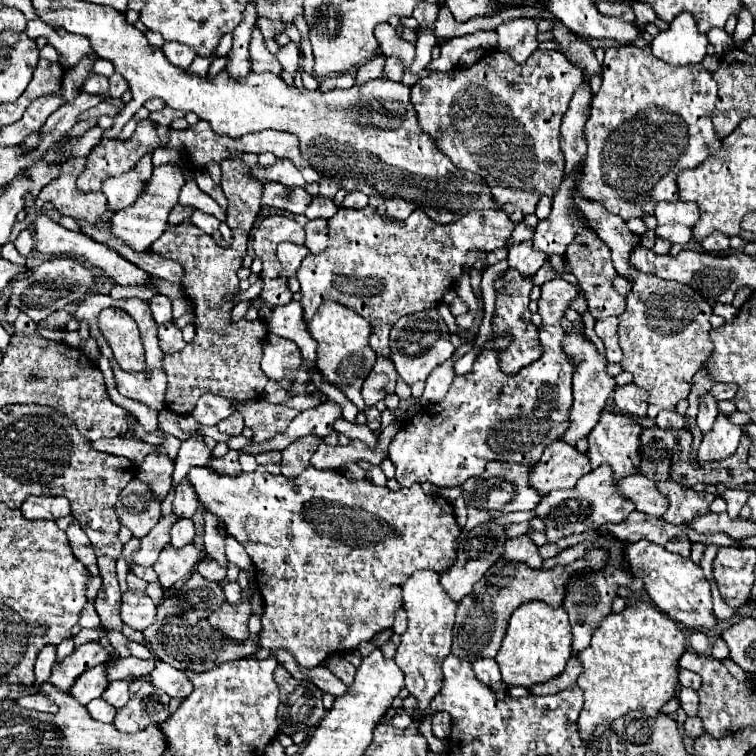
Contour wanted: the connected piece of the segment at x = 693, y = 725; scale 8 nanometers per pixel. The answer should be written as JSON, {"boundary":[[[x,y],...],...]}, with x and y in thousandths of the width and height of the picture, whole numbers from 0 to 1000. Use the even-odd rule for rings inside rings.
{"boundary":[[[925,947],[909,950],[909,952],[906,952],[906,958],[903,958],[903,966],[906,966],[906,971],[909,971],[909,974],[914,974],[914,976],[925,976],[925,974],[933,968]]]}

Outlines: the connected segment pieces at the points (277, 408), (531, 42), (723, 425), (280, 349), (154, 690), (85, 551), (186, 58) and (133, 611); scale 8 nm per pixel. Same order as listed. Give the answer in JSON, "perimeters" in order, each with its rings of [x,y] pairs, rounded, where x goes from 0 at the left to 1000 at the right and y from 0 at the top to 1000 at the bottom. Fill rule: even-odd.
{"perimeters":[[[[351,526],[313,534],[313,542],[324,553],[324,563],[335,569],[335,585],[345,587],[377,571],[382,558],[396,548],[374,534],[356,534]]],[[[684,24],[665,29],[657,37],[657,63],[671,69],[684,85],[692,85],[710,63],[710,32],[702,24]]],[[[951,548],[940,571],[930,577],[930,585],[925,590],[922,608],[925,611],[948,611],[964,606],[980,582],[980,566],[967,561],[959,548]]],[[[356,442],[351,447],[345,487],[356,503],[361,503],[372,513],[382,516],[388,508],[388,500],[382,495],[393,495],[393,489],[398,487],[398,466],[396,466],[393,455],[380,447]]],[[[181,897],[171,905],[171,931],[155,939],[149,952],[160,968],[184,968],[197,958],[210,958],[224,950],[224,921],[200,902]]],[[[97,690],[89,701],[89,712],[91,712],[91,720],[97,725],[97,733],[102,735],[102,741],[107,741],[112,749],[120,749],[126,746],[126,730],[123,730],[123,722],[118,720],[118,712],[112,709],[112,704],[107,701],[107,696],[102,690]]],[[[218,56],[213,66],[218,69],[218,77],[229,87],[237,87],[237,90],[247,90],[258,77],[258,69],[250,61],[242,61],[242,58],[234,58],[234,56]]],[[[168,780],[163,786],[160,820],[165,828],[176,833],[192,833],[197,825],[202,825],[205,812],[208,812],[208,802],[200,796],[200,791],[192,783]]]]}

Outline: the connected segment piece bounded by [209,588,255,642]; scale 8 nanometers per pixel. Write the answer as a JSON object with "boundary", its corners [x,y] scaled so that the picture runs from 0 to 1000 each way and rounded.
{"boundary":[[[337,778],[321,780],[321,799],[316,802],[306,802],[306,799],[295,799],[287,810],[279,812],[276,825],[282,825],[282,831],[287,836],[292,836],[292,841],[306,844],[311,849],[324,849],[329,847],[329,836],[327,836],[327,823],[332,815],[332,804],[329,804],[329,786]]]}

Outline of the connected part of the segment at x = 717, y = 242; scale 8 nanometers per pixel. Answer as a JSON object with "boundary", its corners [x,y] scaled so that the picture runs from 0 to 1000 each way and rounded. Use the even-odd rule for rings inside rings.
{"boundary":[[[943,307],[940,312],[935,312],[927,325],[935,331],[935,333],[959,333],[964,331],[964,315],[954,307]]]}

